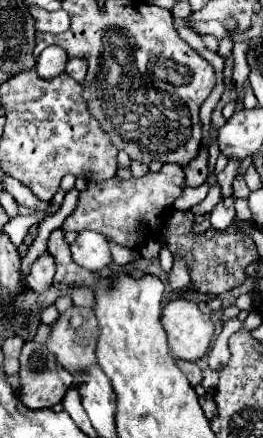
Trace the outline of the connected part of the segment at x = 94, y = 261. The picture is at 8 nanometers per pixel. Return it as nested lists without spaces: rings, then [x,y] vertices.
[[[94,230],[80,232],[70,250],[72,250],[72,260],[90,272],[98,272],[112,262],[106,238]]]

